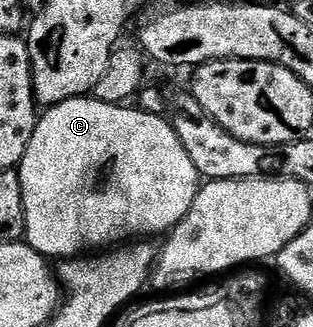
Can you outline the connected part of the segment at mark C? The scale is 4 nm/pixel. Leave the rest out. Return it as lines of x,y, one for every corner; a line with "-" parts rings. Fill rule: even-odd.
86,95
72,97
58,105
48,106
38,116
37,126
31,135
31,143
27,143
27,151
19,166
23,207
25,208
24,240
35,252
42,253
47,259
54,259
53,257
68,259
100,250
102,247
113,247
118,243
128,242
130,239
149,239
152,238
152,233
165,235
185,218
187,211
191,211
191,203
195,203
199,188
199,178
195,171
195,163
191,163
191,155
183,151
183,143
179,143
179,135
164,116
145,113
138,107
128,109
129,107
125,103
99,102
92,95

